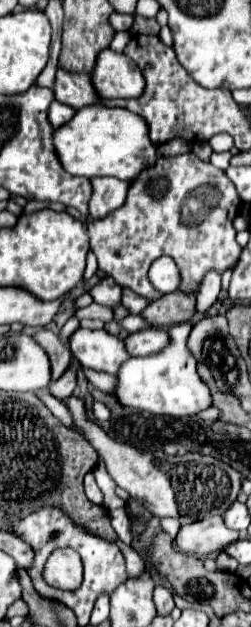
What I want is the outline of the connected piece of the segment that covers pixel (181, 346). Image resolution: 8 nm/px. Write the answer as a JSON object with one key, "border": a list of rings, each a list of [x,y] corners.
{"border":[[[190,323],[172,325],[168,329],[170,345],[166,345],[158,355],[126,359],[126,363],[122,363],[122,367],[118,369],[116,377],[100,373],[100,371],[92,371],[92,369],[84,369],[84,375],[96,389],[104,393],[114,391],[114,397],[124,407],[142,409],[142,411],[162,417],[194,416],[198,411],[210,407],[210,391],[206,383],[200,379],[200,375],[196,373],[196,359],[186,345],[190,329],[192,329]]]}

